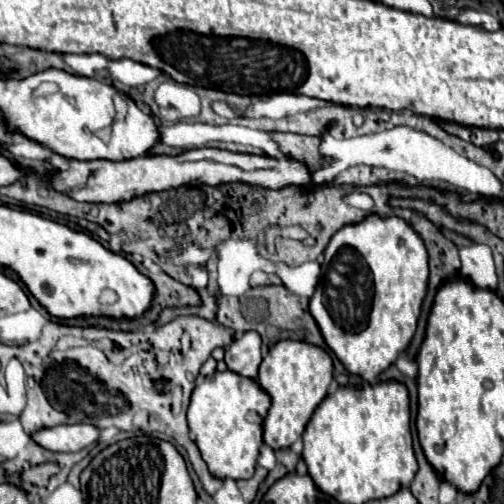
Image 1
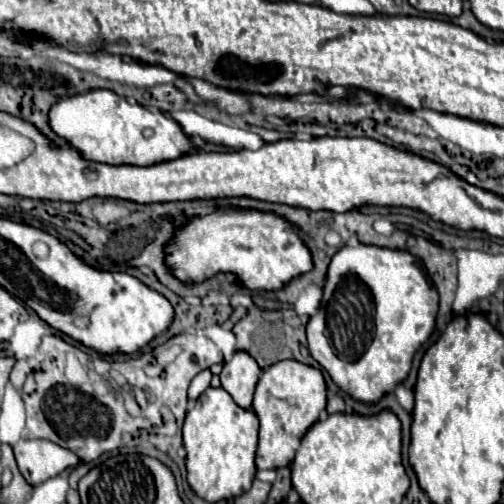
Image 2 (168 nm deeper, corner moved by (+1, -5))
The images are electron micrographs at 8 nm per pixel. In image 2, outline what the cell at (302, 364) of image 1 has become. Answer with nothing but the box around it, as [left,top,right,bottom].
[252,359,326,469]

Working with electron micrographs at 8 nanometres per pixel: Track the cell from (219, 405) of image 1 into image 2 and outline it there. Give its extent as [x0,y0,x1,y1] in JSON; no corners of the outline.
[184,387,258,503]

